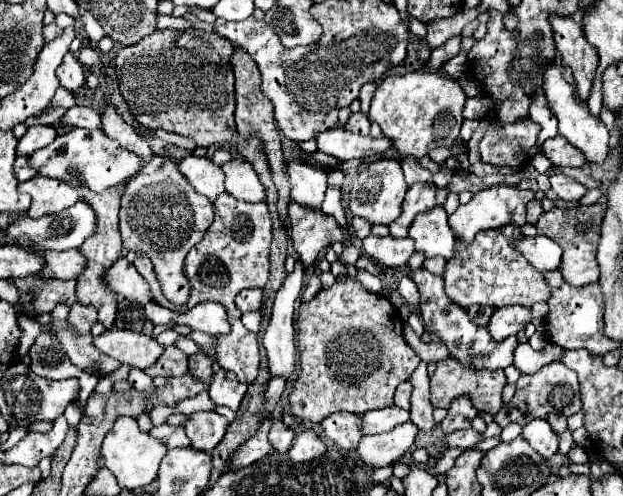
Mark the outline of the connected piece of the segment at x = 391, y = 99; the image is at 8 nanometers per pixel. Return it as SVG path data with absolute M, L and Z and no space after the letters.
M414 71L400 77L384 77L378 85L368 119L378 123L382 135L392 141L392 147L402 157L414 157L420 161L436 147L450 147L462 127L462 107L466 95L452 79L442 79L436 73Z

